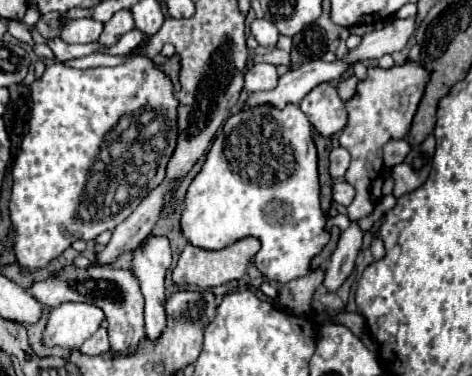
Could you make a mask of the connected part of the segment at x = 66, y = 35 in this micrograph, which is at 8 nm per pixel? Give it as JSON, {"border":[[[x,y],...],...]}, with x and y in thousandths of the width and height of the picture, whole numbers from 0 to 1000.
{"border":[[[161,51],[136,72],[127,98],[136,114],[195,114],[208,109],[216,72],[220,66],[199,51]]]}

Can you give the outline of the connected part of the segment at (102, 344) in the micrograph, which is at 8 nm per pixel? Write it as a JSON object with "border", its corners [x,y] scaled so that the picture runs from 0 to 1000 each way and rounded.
{"border":[[[216,864],[174,923],[169,923],[169,939],[178,944],[216,944],[233,928],[233,912],[229,912],[229,886],[225,886],[225,864]]]}

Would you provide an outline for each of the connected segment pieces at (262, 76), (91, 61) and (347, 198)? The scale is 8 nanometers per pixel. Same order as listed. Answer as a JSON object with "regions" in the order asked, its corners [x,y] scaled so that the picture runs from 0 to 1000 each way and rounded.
{"regions":[[[[547,168],[534,184],[521,189],[521,210],[517,210],[517,231],[525,247],[538,242],[564,242],[564,237],[581,237],[589,221],[589,194],[581,173],[568,168]]],[[[203,141],[203,146],[186,146],[186,152],[174,152],[174,157],[157,157],[157,162],[140,162],[140,173],[153,173],[161,184],[186,184],[186,178],[212,178],[212,173],[254,173],[263,152],[237,152],[237,146],[216,146],[216,141]]],[[[716,481],[716,487],[708,487],[703,524],[720,545],[742,545],[746,529],[750,529],[750,497],[742,487],[733,487],[733,481]]]]}

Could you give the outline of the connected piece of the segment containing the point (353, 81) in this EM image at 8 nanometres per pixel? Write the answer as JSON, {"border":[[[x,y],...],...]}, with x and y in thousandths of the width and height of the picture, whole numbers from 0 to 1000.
{"border":[[[746,199],[746,205],[733,205],[716,221],[716,253],[725,269],[737,269],[750,258],[750,242],[754,242],[754,226],[758,226],[758,210]]]}

